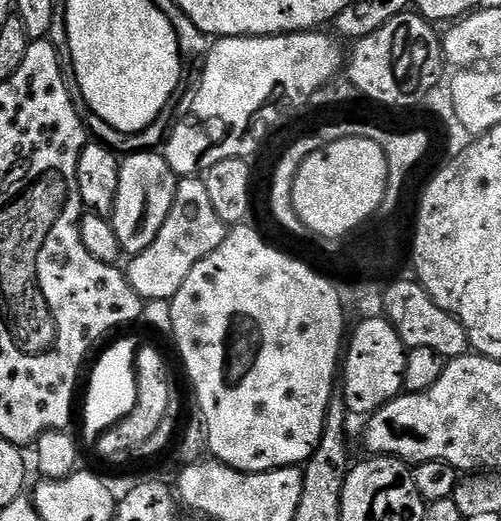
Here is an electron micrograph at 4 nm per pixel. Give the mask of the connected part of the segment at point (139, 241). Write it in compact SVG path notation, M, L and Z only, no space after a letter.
M160 152L130 153L122 160L119 171L119 187L115 195L115 207L111 214L115 239L119 239L122 254L142 253L147 251L147 247L151 247L155 235L159 235L160 228L167 220L167 215L171 215L171 203L175 203L178 180L179 174L169 166L167 159Z

